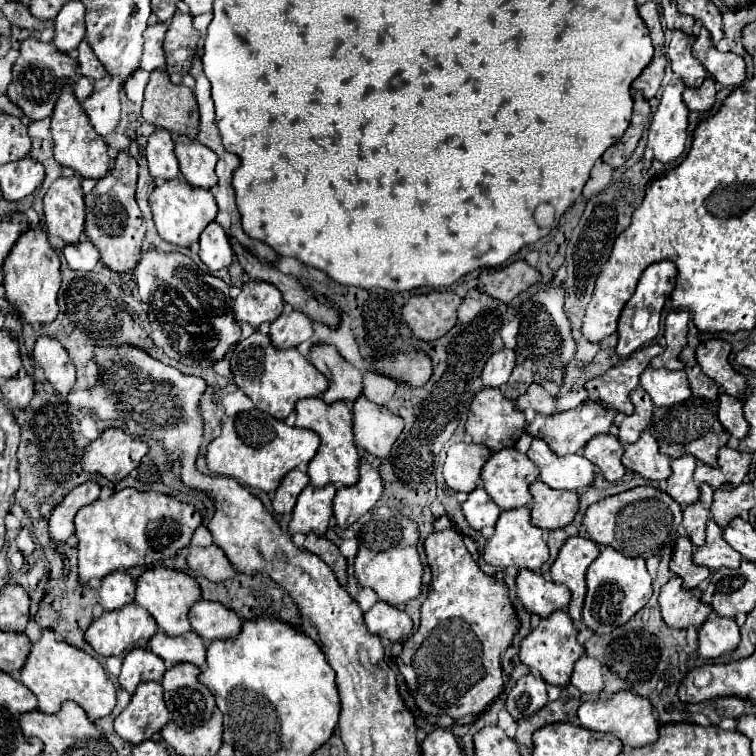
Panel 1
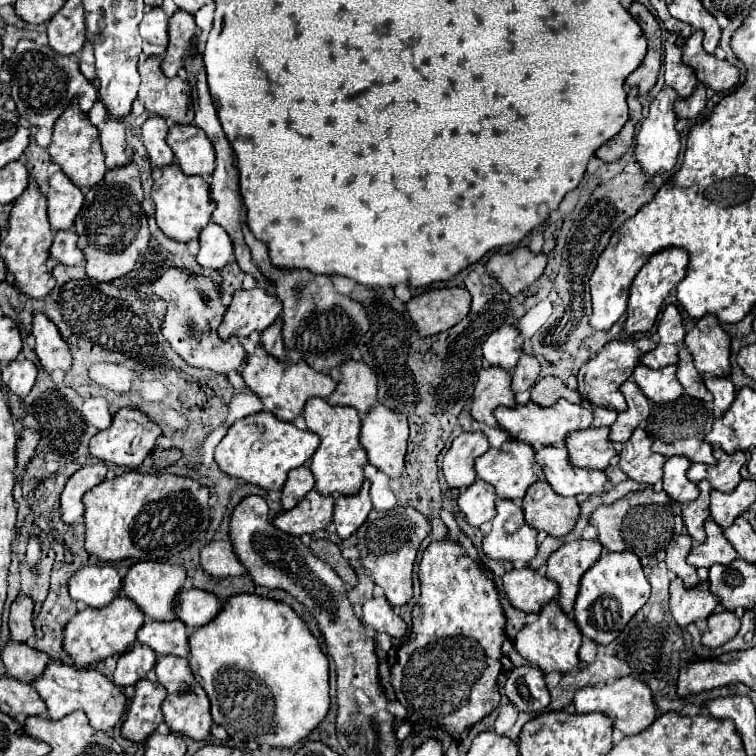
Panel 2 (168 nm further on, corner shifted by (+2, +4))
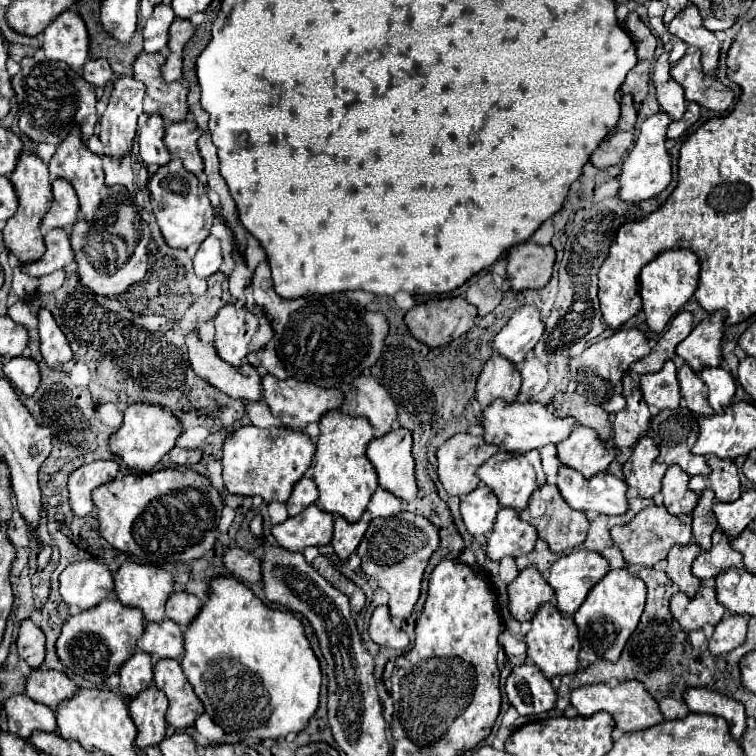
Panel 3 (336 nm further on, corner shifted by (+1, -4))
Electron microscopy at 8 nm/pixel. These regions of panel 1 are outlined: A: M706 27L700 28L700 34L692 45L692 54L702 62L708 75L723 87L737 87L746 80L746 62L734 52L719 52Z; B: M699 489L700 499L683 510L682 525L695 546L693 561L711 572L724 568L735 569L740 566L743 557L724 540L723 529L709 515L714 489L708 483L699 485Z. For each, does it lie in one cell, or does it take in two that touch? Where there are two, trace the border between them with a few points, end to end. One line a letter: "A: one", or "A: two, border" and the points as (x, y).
A: one
B: two, border (709, 516), (704, 529), (705, 541), (701, 546), (695, 547)

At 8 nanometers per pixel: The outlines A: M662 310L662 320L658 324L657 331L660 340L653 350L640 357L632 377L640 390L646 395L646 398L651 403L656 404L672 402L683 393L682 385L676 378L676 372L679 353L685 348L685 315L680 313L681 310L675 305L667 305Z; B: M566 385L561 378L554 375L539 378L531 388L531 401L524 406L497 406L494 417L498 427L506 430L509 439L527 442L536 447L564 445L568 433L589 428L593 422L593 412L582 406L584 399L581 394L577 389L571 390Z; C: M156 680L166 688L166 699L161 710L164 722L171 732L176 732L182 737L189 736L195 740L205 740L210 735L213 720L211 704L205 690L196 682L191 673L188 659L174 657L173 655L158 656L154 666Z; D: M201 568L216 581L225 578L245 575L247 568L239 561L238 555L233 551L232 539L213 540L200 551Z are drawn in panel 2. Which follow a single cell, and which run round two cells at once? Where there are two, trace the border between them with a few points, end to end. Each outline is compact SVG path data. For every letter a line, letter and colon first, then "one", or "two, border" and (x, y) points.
A: two, border (638, 363), (652, 368), (658, 368), (669, 363), (676, 365)
B: two, border (531, 401), (539, 405), (548, 406), (563, 398), (581, 405)
C: one
D: one

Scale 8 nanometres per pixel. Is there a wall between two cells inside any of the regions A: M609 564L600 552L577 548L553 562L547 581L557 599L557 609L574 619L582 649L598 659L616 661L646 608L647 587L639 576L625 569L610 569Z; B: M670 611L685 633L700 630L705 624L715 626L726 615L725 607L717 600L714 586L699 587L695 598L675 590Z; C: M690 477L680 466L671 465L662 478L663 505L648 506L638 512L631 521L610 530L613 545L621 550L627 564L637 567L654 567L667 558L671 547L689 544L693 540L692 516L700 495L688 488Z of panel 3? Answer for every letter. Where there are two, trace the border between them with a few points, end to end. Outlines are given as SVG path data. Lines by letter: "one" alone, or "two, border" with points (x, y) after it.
A: two, border (610, 569), (586, 594), (582, 603), (571, 616)
B: one
C: two, border (664, 504), (664, 507), (675, 515), (681, 513), (689, 515)

